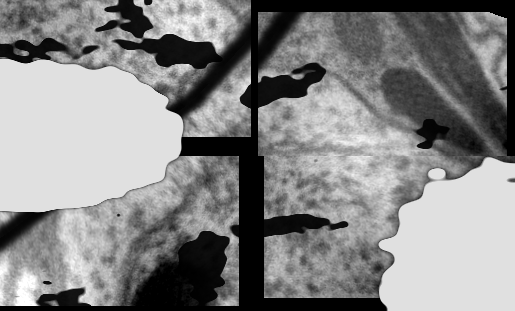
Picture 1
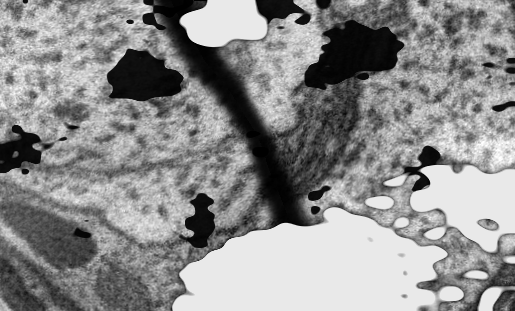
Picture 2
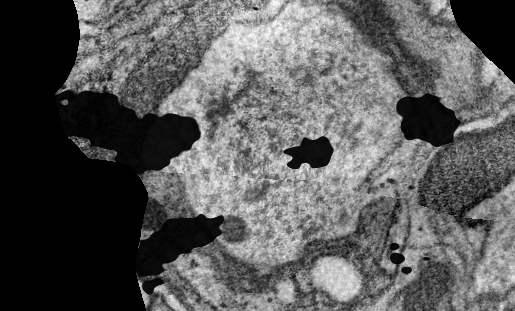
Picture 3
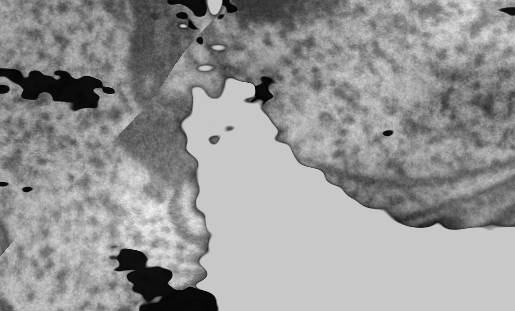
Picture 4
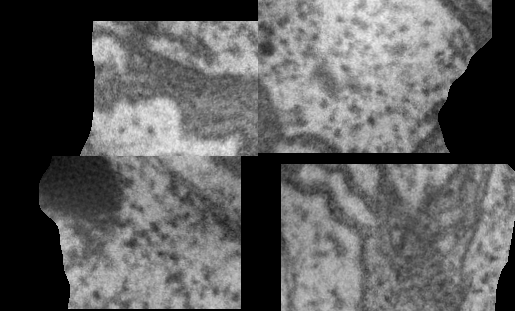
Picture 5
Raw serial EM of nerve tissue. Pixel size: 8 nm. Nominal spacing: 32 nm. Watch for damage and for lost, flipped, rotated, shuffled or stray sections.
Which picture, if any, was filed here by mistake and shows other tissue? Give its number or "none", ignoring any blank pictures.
3

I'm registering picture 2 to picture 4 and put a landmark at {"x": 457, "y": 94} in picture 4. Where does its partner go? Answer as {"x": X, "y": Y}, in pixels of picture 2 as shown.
{"x": 29, "y": 75}

